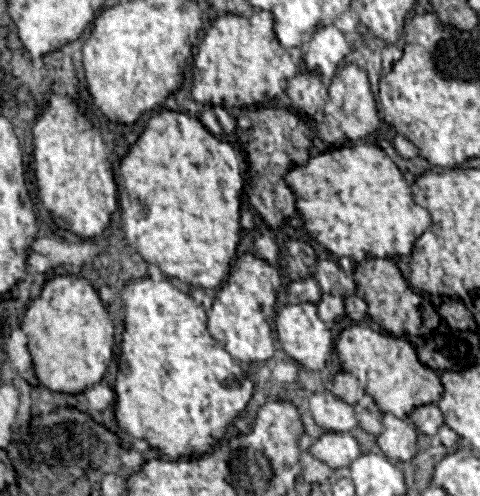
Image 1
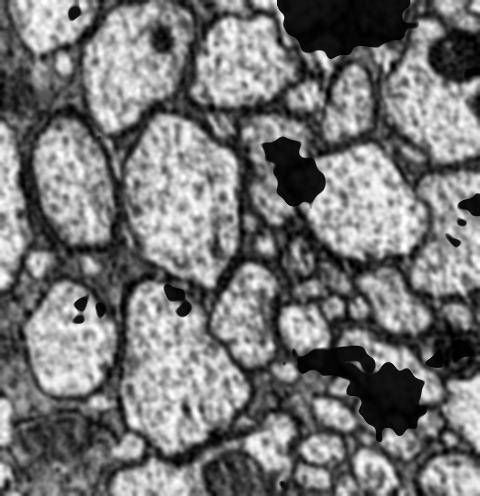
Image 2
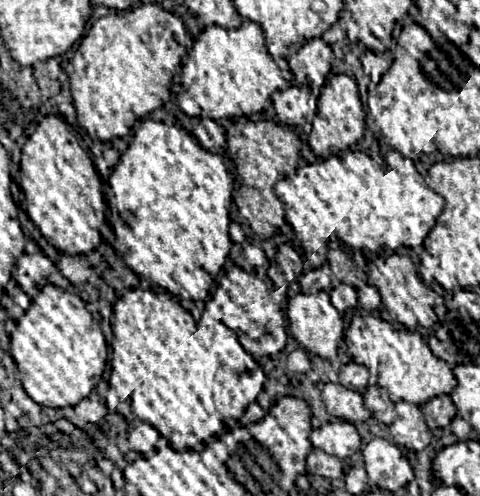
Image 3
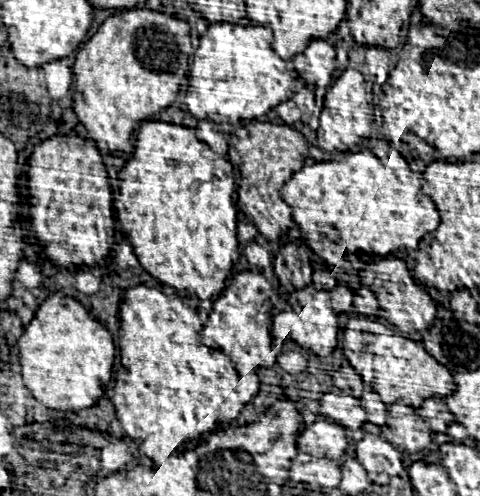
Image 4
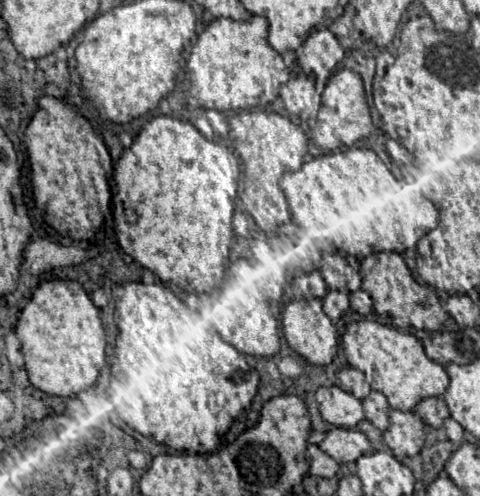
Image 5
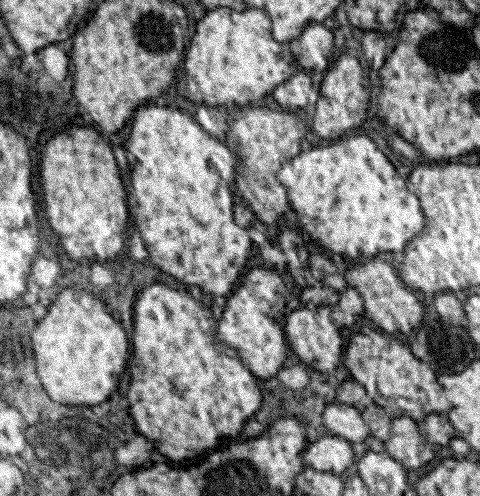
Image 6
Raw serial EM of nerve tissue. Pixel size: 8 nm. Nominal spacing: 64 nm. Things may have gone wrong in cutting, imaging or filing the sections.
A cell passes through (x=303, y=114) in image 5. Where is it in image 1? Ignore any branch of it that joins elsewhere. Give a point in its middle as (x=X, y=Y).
(x=308, y=92)

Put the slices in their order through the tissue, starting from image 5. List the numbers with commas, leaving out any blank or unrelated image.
5, 1, 3, 2, 6, 4

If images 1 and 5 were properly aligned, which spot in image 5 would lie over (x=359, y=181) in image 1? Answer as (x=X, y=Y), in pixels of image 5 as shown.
(x=353, y=187)

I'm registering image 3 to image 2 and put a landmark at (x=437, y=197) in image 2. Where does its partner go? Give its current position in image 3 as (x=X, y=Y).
(x=448, y=187)

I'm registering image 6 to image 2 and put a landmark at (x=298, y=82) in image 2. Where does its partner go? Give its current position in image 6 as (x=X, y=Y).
(x=289, y=76)

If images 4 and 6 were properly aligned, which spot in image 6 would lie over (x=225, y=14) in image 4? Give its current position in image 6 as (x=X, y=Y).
(x=221, y=0)

